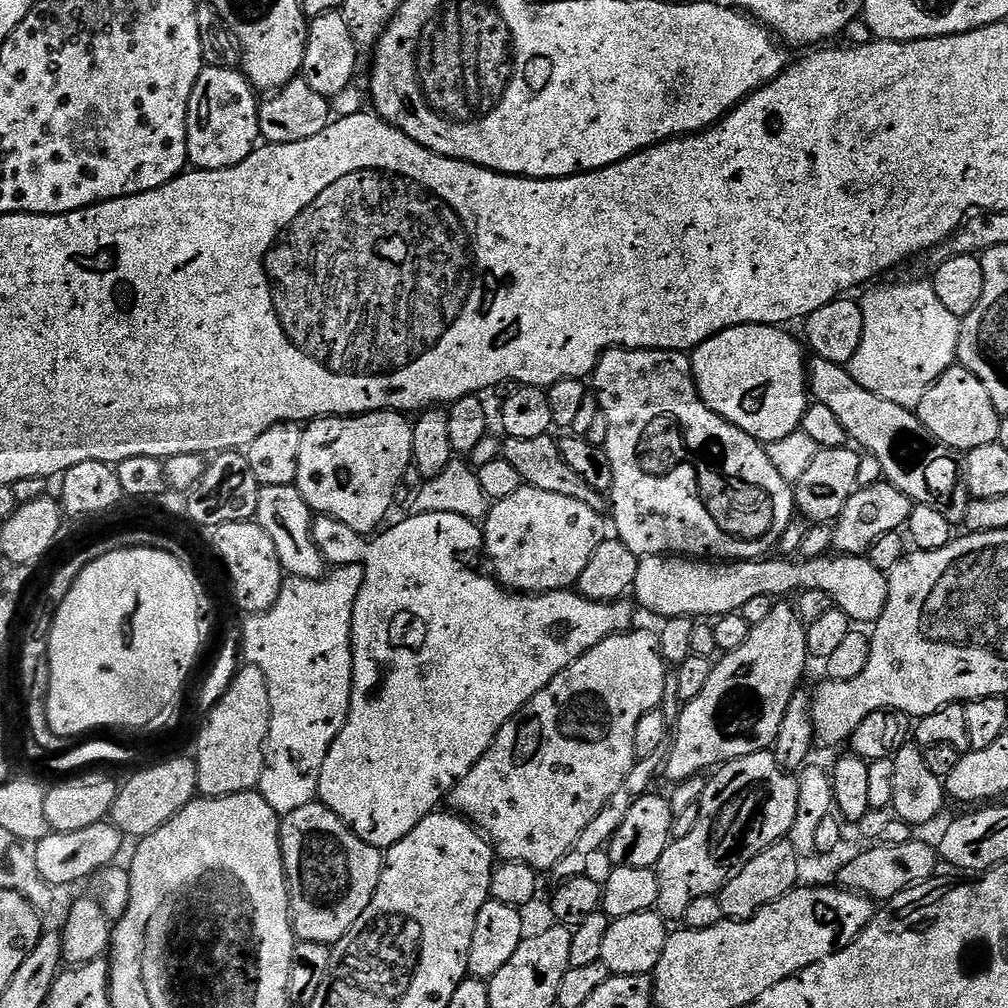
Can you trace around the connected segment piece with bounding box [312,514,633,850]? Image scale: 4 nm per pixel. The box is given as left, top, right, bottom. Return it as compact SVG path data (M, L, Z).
M408 514L405 520L398 521L393 528L387 528L385 527L375 537L377 540L373 544L367 544L364 541L367 539L361 533L350 530L350 526L346 526L346 522L338 522L338 518L317 515L312 521L312 537L329 565L364 565L364 581L362 590L354 602L354 618L352 619L350 710L347 722L342 726L338 738L334 738L330 746L326 762L322 762L318 800L334 814L338 814L338 818L344 820L355 836L381 850L393 848L398 841L406 838L406 834L410 834L410 830L414 830L414 826L418 826L418 822L422 822L422 818L437 811L443 805L440 803L443 800L445 803L449 799L452 787L462 778L466 778L466 774L470 774L470 770L494 742L498 730L502 730L502 726L511 716L518 715L530 702L530 698L534 698L534 694L541 692L558 673L569 668L582 654L598 646L598 642L611 636L618 636L633 627L633 605L627 599L611 602L587 600L576 590L513 594L509 589L497 583L491 575L483 576L479 568L480 556L482 560L485 555L484 534L477 521L467 520L458 514Z

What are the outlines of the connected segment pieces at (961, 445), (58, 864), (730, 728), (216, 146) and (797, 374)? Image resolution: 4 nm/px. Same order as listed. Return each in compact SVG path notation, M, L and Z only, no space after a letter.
M963 366L946 369L926 390L915 413L934 438L938 438L946 446L955 448L961 454L998 441L1002 417L996 411L990 394L986 394L986 386L982 386L979 378Z
M108 820L82 830L69 832L49 831L47 836L35 841L37 848L38 872L50 885L76 884L87 876L95 877L105 868L115 865L124 848L126 837L115 824Z
M788 602L773 603L770 615L763 622L752 625L746 642L742 642L738 650L723 653L713 663L710 679L707 680L702 694L698 694L698 698L687 701L681 707L684 709L680 712L680 721L677 724L675 721L674 731L670 736L663 775L668 775L672 780L688 780L699 772L707 773L730 760L737 760L755 752L769 751L778 738L786 706L790 706L790 698L801 687L800 679L803 678L808 663L808 629L801 620L799 611L794 610L793 605L791 608Z
M205 67L190 94L188 107L188 164L201 172L238 166L258 146L260 104L243 71Z
M739 324L715 332L706 342L699 344L690 356L692 377L696 380L696 388L706 406L765 446L778 442L778 438L786 438L786 434L797 432L810 405L806 360L804 364L806 348L788 331L787 327L774 324Z

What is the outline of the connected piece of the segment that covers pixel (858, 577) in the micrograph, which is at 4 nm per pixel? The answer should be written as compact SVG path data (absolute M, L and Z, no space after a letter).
M679 554L646 556L638 566L638 578L634 578L632 592L636 596L635 603L640 603L646 611L653 612L659 618L719 618L728 616L731 612L740 612L746 602L754 598L788 598L791 592L799 594L810 590L823 590L831 598L833 605L846 613L848 619L857 625L875 625L884 613L888 597L888 578L885 572L872 564L867 555L836 554L819 556L813 560L772 559L709 562L704 558L689 558Z

